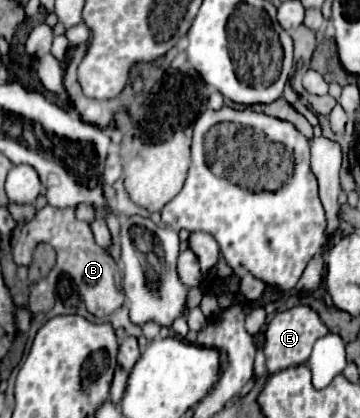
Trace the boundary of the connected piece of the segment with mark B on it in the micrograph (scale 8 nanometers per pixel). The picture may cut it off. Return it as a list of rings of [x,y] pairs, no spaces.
[[[46,205],[40,209],[30,223],[26,223],[26,243],[38,245],[40,241],[50,243],[58,253],[58,267],[64,267],[66,271],[72,269],[72,281],[76,283],[76,289],[86,303],[86,309],[96,317],[106,317],[122,307],[124,293],[120,287],[116,287],[114,273],[118,269],[116,261],[110,257],[106,249],[94,243],[90,225],[86,221],[80,221],[72,217],[70,209],[56,209]]]

